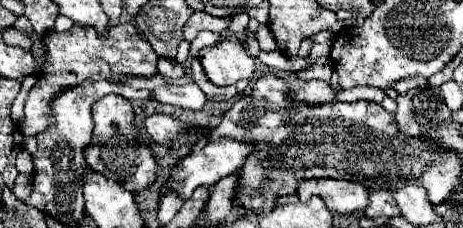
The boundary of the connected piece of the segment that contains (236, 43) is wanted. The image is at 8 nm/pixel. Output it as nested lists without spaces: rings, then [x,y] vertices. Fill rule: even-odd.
[[[237,37],[221,39],[199,51],[199,61],[215,85],[235,85],[241,79],[253,79],[257,63]]]

